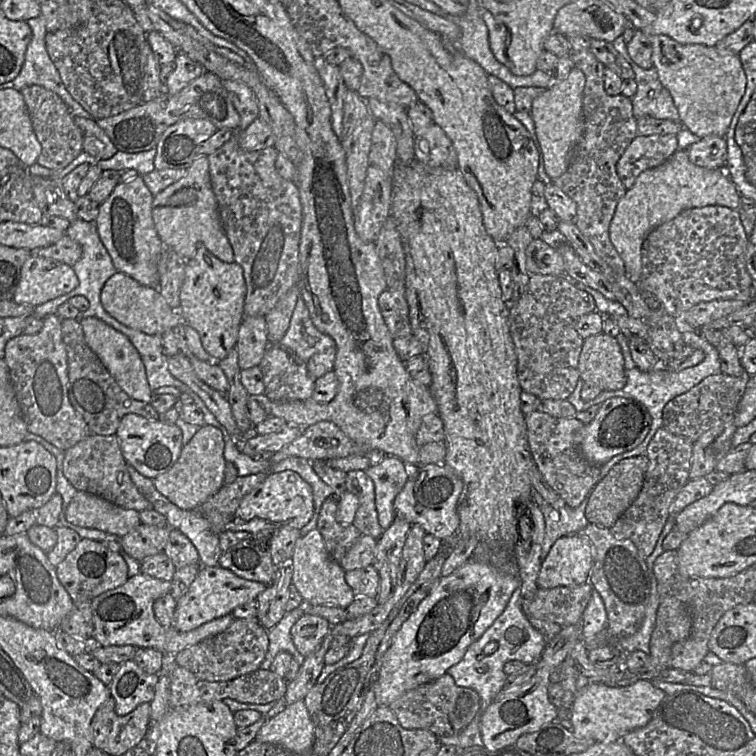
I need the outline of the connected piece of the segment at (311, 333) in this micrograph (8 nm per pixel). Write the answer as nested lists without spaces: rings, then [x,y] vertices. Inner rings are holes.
[[[301,298],[295,306],[288,329],[278,344],[293,350],[304,362],[308,362],[314,354],[336,348],[333,338],[315,327]]]

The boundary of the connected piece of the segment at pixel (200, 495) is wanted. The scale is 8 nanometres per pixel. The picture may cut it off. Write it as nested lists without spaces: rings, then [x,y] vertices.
[[[203,424],[184,444],[176,463],[165,473],[155,477],[155,488],[171,503],[184,510],[196,510],[225,484],[227,461],[224,458],[225,438],[218,427]]]

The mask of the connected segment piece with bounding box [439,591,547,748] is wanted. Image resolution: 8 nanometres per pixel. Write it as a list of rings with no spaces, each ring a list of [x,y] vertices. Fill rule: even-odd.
[[[516,591],[503,613],[478,640],[468,647],[463,659],[448,669],[447,674],[453,677],[457,685],[472,688],[479,694],[481,706],[478,714],[465,729],[456,735],[439,739],[439,741],[458,748],[482,746],[481,718],[487,707],[504,688],[507,678],[504,665],[513,660],[522,661],[527,665],[535,664],[541,657],[546,644],[547,640],[544,635],[531,625],[523,612],[520,605],[520,591]]]

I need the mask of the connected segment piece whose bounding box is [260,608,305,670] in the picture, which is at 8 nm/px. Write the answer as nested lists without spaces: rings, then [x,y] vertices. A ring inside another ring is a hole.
[[[296,608],[287,612],[277,625],[268,630],[269,648],[260,669],[268,670],[280,652],[290,653],[300,664],[304,662],[305,657],[297,651],[291,636],[293,625],[304,615],[303,609]]]

